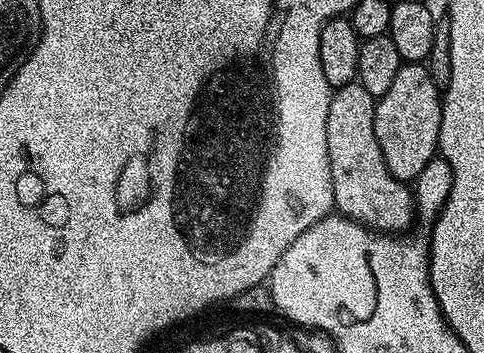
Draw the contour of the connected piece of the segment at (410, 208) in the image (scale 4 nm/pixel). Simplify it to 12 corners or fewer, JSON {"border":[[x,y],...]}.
{"border":[[335,88],[326,116],[332,202],[345,219],[404,233],[414,191],[386,169],[376,99]]}

